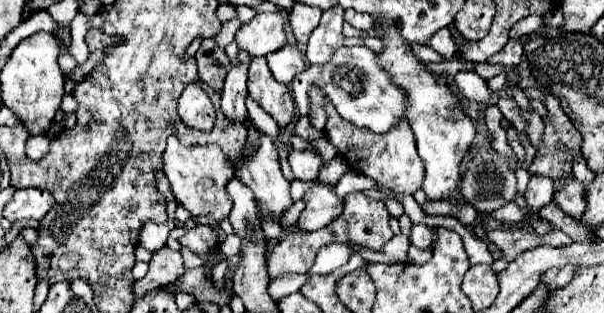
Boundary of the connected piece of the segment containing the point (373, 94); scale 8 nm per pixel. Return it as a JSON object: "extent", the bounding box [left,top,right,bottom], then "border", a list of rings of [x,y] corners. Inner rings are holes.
{"extent":[314,46,406,134],"border":[[[366,46],[340,48],[332,60],[324,66],[314,66],[314,82],[328,94],[336,112],[356,128],[370,128],[376,134],[384,134],[398,126],[406,118],[406,92],[386,74],[378,62],[374,50]]]}

